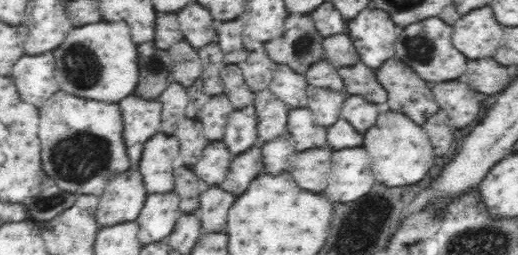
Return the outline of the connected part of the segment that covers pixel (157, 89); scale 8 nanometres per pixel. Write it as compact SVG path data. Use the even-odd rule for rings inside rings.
M154 42L138 45L137 68L139 79L134 97L146 101L158 100L161 93L171 84L173 63L167 51L160 50Z

